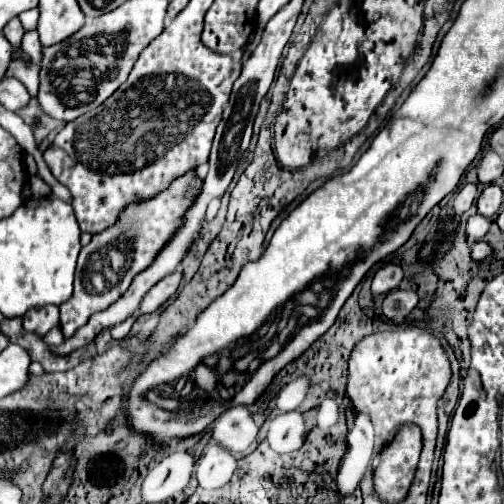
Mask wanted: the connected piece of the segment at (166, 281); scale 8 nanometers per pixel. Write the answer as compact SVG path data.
M173 272L173 274L165 276L163 280L159 280L159 282L145 294L145 298L141 300L139 312L141 312L141 314L151 314L151 312L155 312L161 304L165 304L165 302L177 292L179 282L181 282L181 272Z

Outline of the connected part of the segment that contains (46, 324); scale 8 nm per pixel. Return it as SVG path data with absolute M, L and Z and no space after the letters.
M39 306L39 308L31 308L23 314L23 328L37 336L45 336L57 324L59 324L57 306Z

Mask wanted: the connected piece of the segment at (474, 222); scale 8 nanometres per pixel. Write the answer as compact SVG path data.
M481 214L471 216L471 218L467 220L467 240L469 240L469 244L479 242L479 240L487 234L489 224L491 224L491 220L487 220L487 218L481 216Z

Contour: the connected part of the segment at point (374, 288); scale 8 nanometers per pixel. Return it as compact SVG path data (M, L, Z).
M387 264L383 268L379 268L373 276L373 282L371 282L371 292L373 294L387 294L391 290L395 290L399 286L403 278L403 270L401 266L397 264Z

